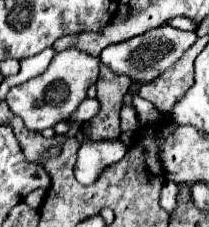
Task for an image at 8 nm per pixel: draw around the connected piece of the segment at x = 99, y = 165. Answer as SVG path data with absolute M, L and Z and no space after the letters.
M114 139L114 141L84 141L78 151L78 163L76 163L76 179L84 185L90 185L104 167L118 163L126 155L128 147Z

